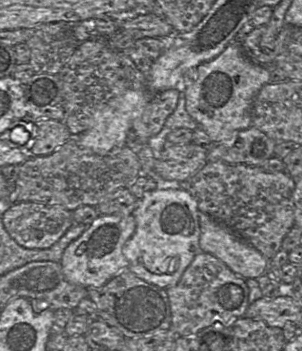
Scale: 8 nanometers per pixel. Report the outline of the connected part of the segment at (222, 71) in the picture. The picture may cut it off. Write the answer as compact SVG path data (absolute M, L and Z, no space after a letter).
M230 41L218 55L182 80L181 95L184 96L186 109L196 121L197 127L204 128L212 142L225 142L246 129L258 129L252 125L252 107L256 95L268 83L269 72L246 59L237 41Z

